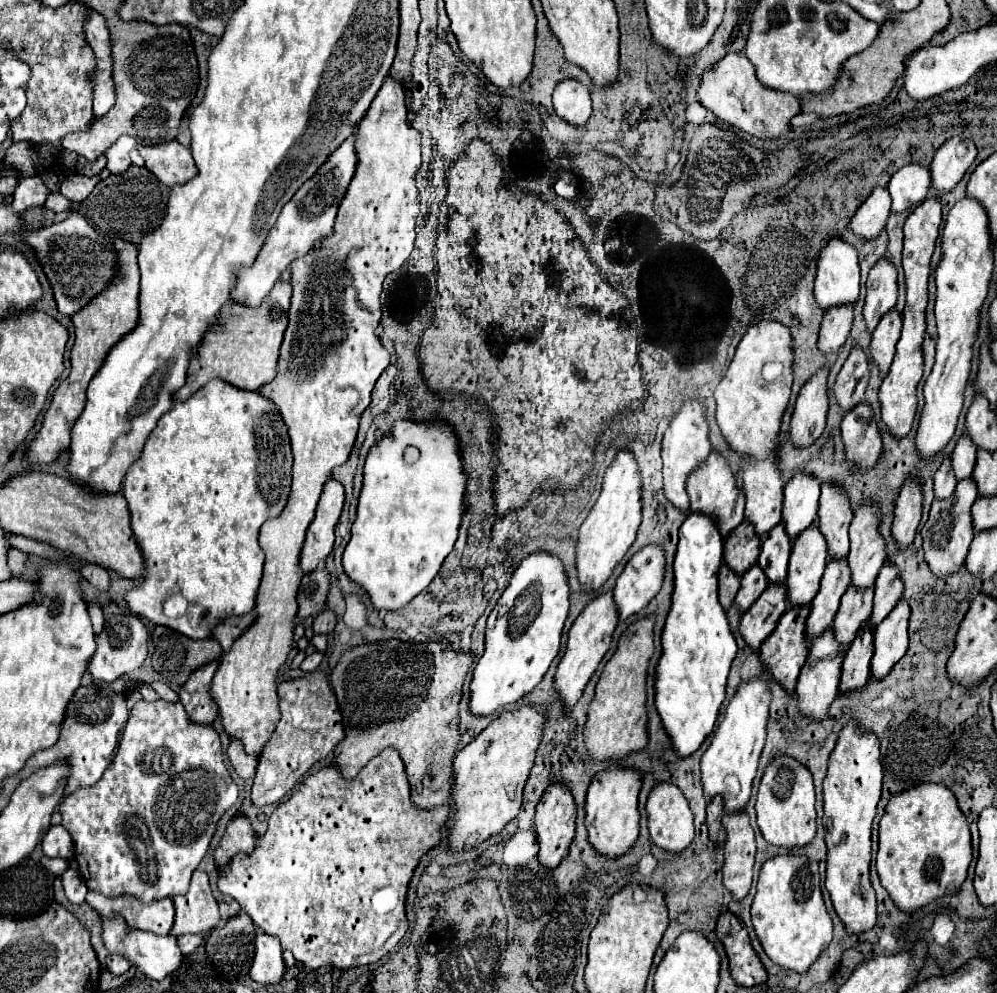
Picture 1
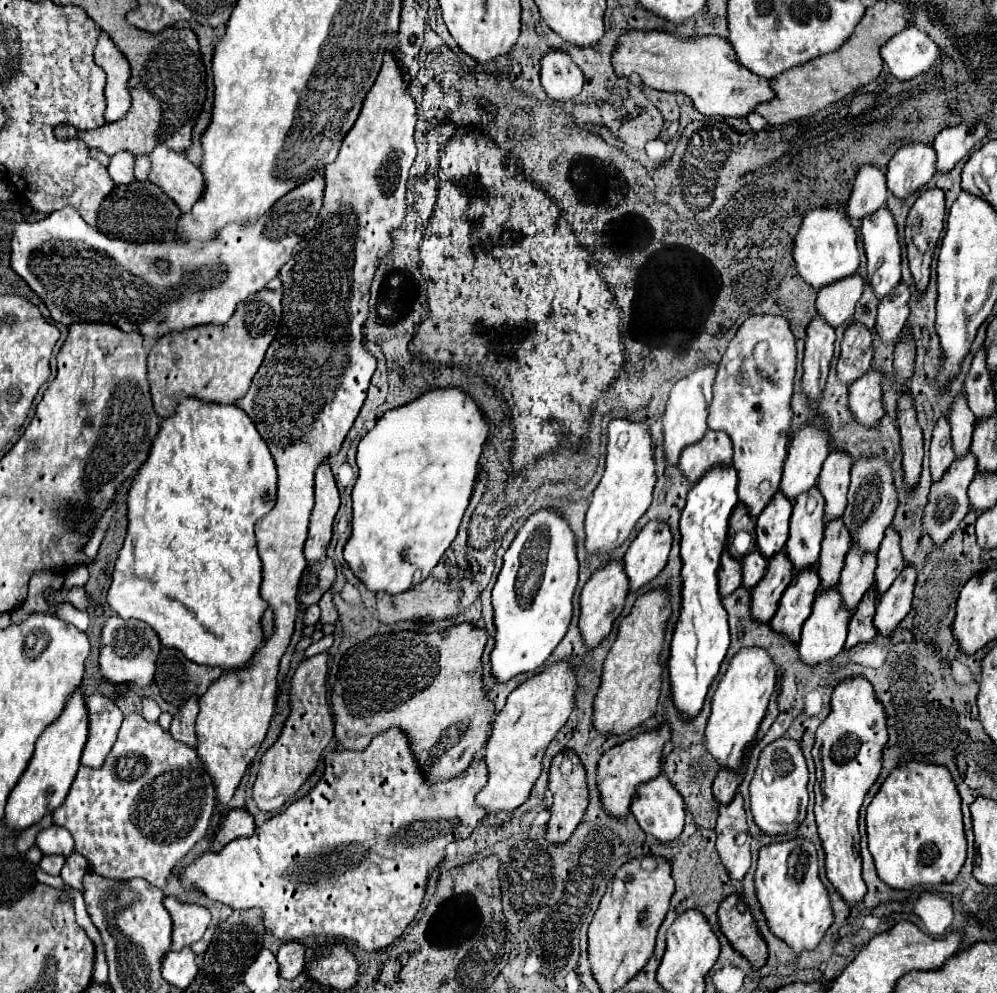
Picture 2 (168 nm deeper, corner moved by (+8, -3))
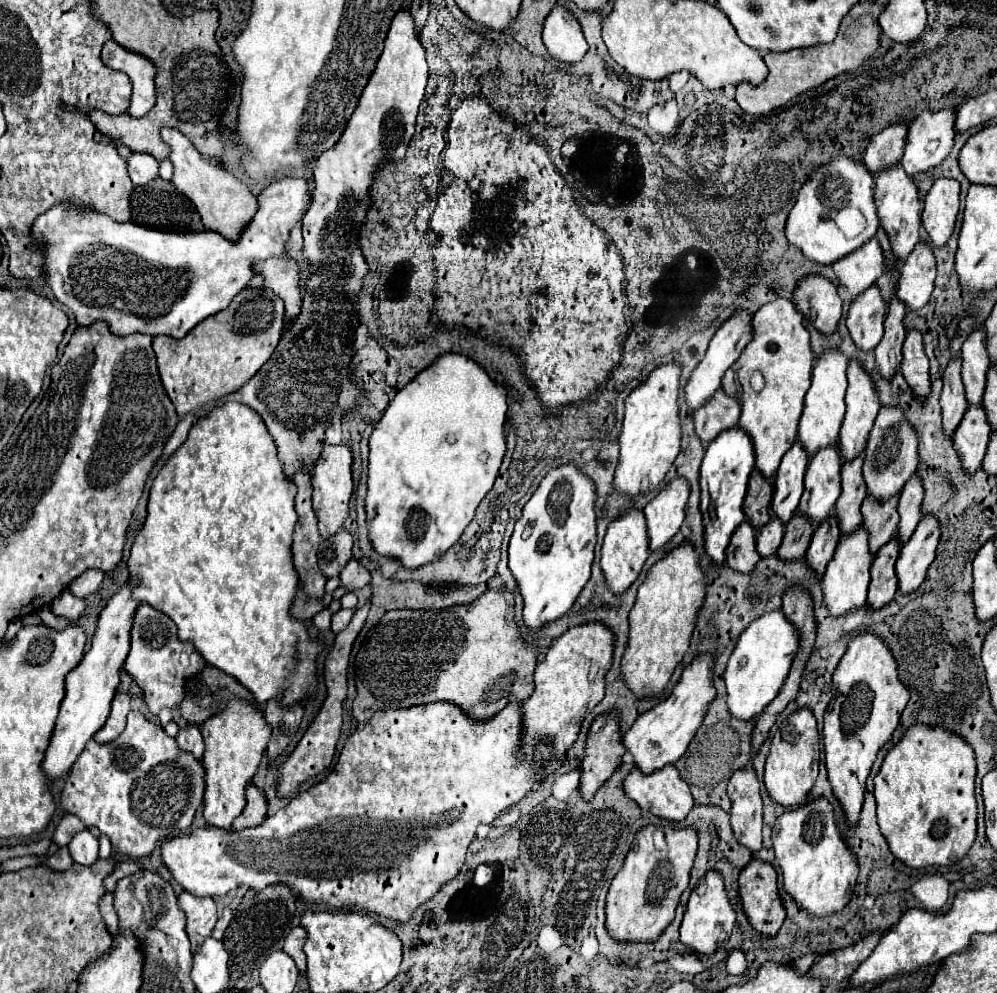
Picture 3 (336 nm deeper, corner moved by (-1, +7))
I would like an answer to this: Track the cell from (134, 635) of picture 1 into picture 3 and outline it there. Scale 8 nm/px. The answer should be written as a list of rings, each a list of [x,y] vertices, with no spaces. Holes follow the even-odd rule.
[[[148,604],[138,608],[132,626],[132,648],[124,662],[124,670],[136,680],[142,692],[146,692],[146,706],[156,718],[162,708],[178,708],[186,696],[186,680],[206,668],[204,658],[200,658],[192,642],[180,640],[176,632],[176,624],[160,610]]]

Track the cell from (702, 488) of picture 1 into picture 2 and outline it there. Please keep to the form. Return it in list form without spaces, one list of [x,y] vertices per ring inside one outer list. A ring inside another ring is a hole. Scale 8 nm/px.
[[[707,430],[705,440],[687,446],[681,452],[679,458],[679,468],[685,472],[685,478],[695,484],[701,480],[703,472],[709,472],[709,468],[722,464],[728,466],[732,464],[733,448],[729,436],[725,432],[713,432]]]

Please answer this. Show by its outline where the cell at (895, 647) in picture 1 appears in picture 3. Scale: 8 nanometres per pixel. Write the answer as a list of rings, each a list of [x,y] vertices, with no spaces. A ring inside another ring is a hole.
[[[922,514],[914,534],[902,544],[896,562],[896,574],[900,580],[900,592],[908,594],[916,590],[926,578],[928,566],[934,560],[934,552],[940,540],[940,524],[934,514]]]

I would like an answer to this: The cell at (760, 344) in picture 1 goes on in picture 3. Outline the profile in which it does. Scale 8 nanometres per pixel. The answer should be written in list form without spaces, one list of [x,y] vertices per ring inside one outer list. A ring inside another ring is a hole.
[[[776,298],[764,304],[752,320],[754,340],[746,346],[740,358],[726,370],[722,388],[728,394],[738,396],[742,414],[738,426],[742,426],[754,440],[756,468],[766,476],[774,478],[782,456],[798,438],[798,420],[804,408],[804,396],[810,388],[812,360],[810,332],[804,326],[804,316],[786,298]],[[754,372],[762,372],[766,386],[762,392],[754,392],[750,378]]]

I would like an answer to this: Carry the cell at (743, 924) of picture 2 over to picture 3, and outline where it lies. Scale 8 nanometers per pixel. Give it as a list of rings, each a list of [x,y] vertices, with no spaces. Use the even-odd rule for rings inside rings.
[[[754,858],[740,872],[740,896],[748,922],[766,936],[776,936],[786,918],[778,892],[778,876],[770,862]]]

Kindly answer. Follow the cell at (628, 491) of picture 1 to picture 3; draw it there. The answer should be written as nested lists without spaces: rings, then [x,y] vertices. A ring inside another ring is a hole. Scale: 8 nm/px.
[[[678,362],[660,364],[626,398],[626,414],[620,434],[620,464],[616,468],[614,488],[628,494],[630,498],[636,498],[638,494],[644,494],[658,486],[670,470],[674,458],[678,456],[682,440],[678,412],[680,372],[682,366]]]

